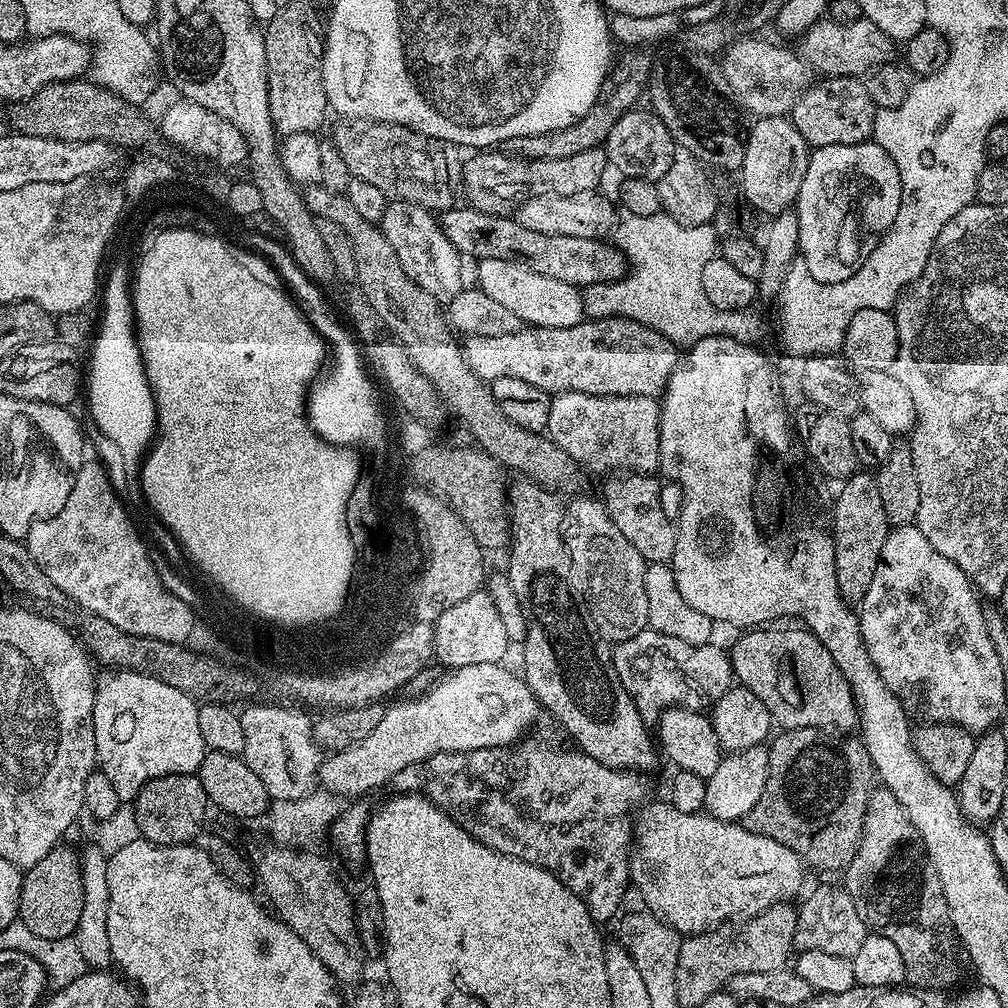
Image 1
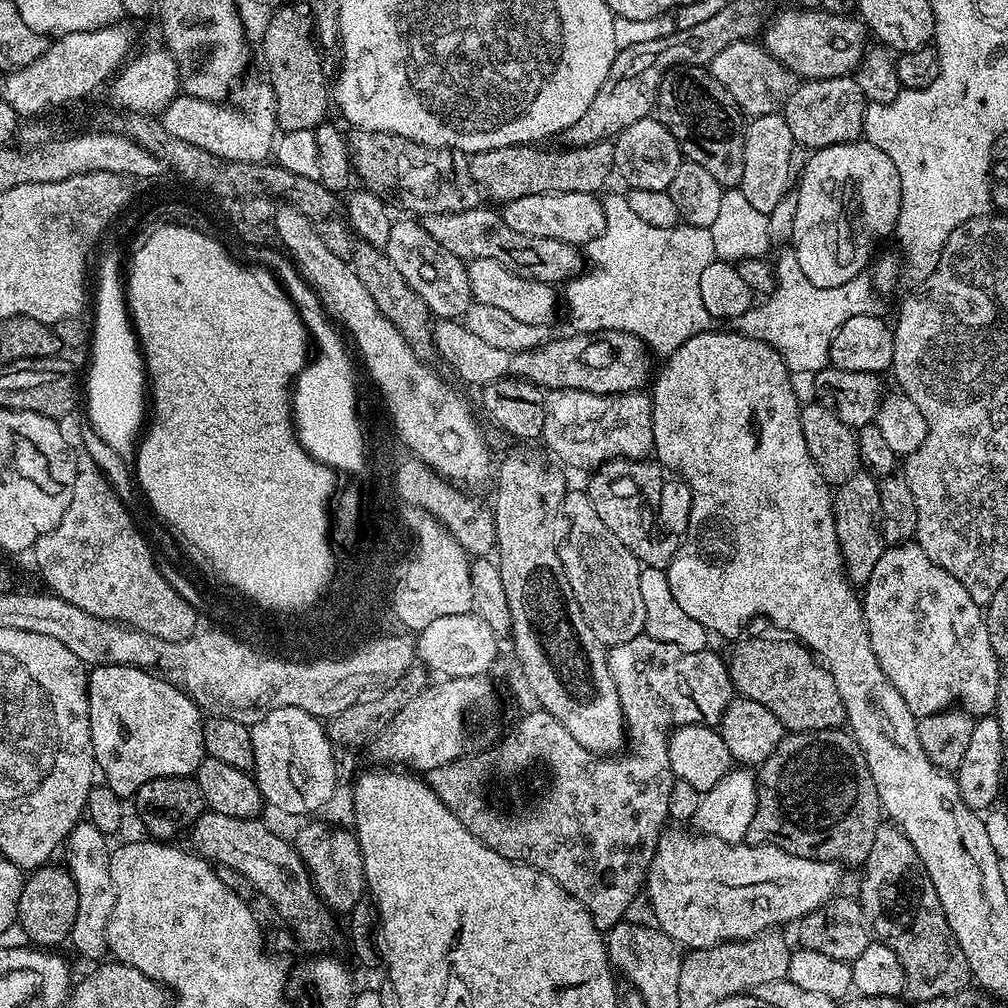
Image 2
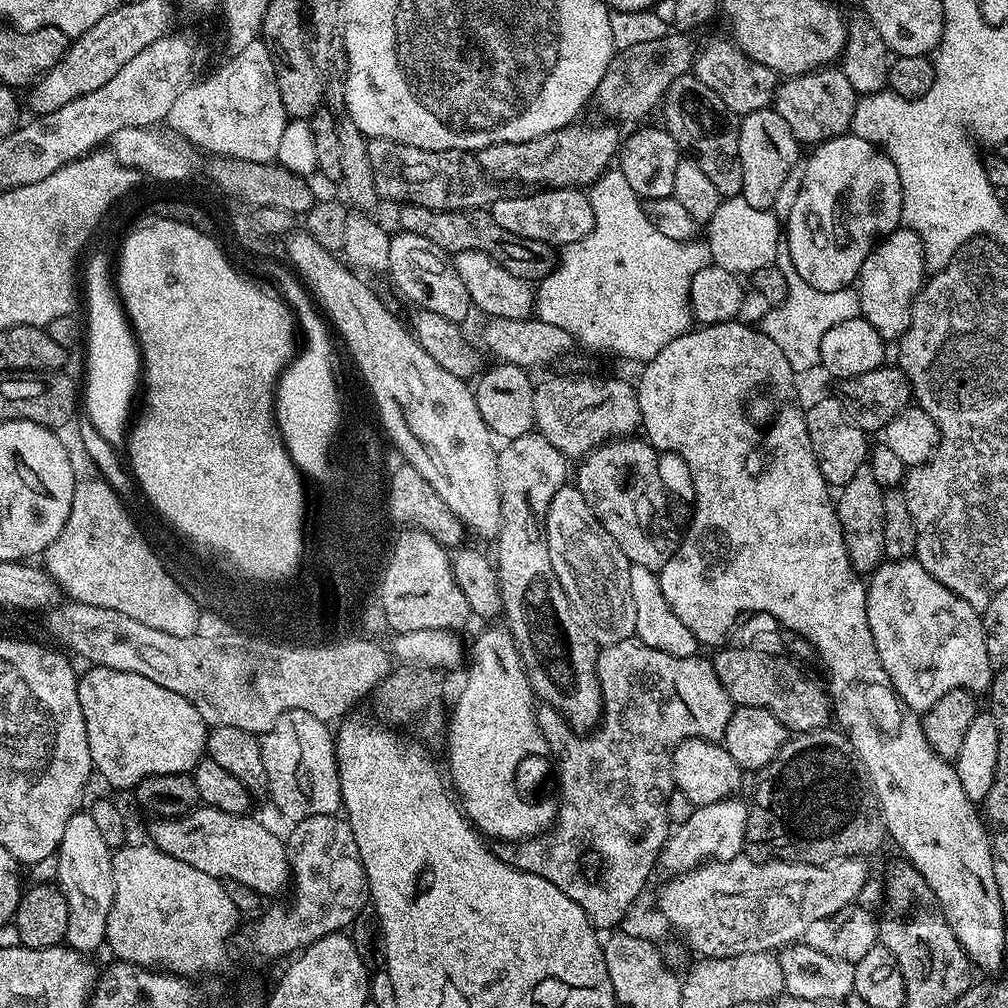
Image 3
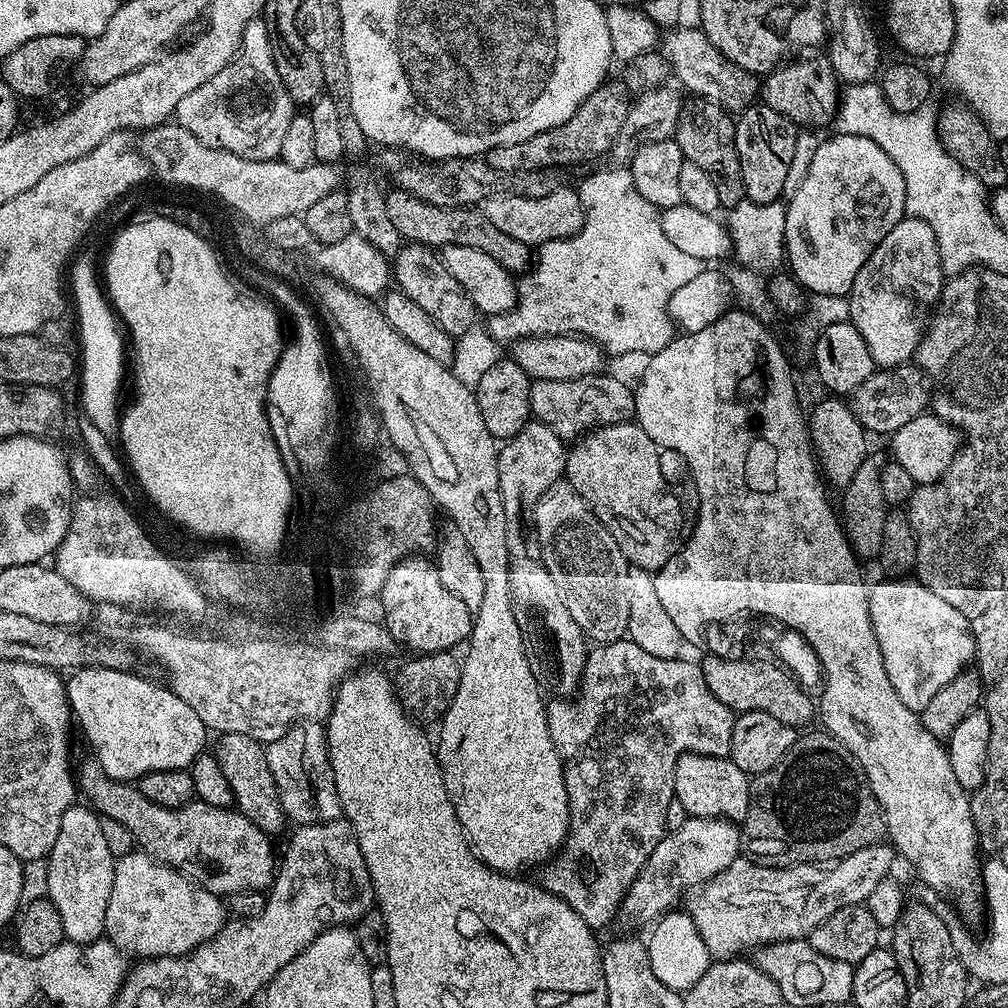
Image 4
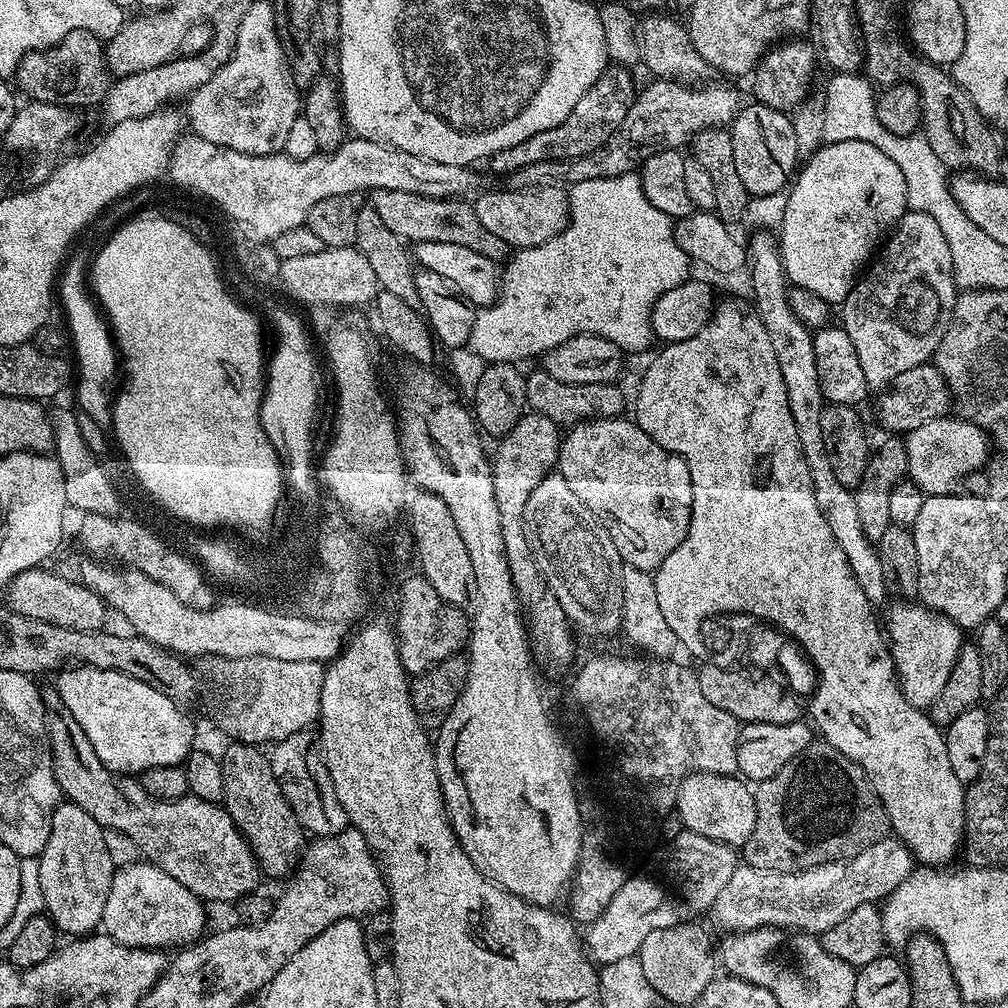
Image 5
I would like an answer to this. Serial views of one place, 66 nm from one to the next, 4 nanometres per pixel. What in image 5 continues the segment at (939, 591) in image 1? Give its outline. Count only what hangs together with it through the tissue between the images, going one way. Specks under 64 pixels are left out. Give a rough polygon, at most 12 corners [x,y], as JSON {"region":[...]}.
{"region":[[896,602],[886,636],[906,702],[931,709],[962,630],[920,602]]}

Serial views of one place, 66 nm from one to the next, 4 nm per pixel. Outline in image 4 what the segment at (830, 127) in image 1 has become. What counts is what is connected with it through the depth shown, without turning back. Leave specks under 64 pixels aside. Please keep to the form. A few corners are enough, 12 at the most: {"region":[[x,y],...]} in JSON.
{"region":[[824,54],[781,63],[763,103],[793,124],[835,121],[841,91]]}

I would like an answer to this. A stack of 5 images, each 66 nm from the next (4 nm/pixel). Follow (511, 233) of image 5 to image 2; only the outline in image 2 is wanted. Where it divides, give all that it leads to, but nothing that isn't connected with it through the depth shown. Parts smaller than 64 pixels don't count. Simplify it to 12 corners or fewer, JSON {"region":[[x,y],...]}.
{"region":[[539,192],[503,205],[530,238],[587,246],[606,230],[595,192]]}

